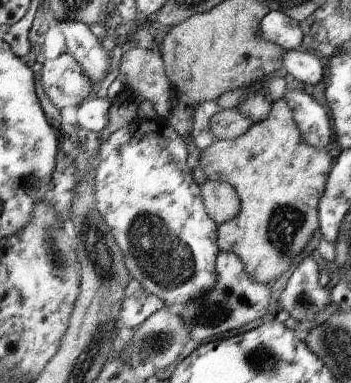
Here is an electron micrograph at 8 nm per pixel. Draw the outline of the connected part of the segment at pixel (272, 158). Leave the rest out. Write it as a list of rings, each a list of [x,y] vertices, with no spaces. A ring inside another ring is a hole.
[[[284,98],[275,101],[268,119],[253,124],[242,136],[232,140],[214,140],[210,147],[201,151],[199,166],[208,180],[230,183],[236,189],[241,202],[241,211],[236,217],[218,225],[216,243],[219,243],[220,251],[236,253],[244,263],[244,271],[256,283],[274,284],[288,271],[294,259],[319,229],[318,203],[324,194],[326,179],[332,170],[334,159],[332,151],[308,145]]]

